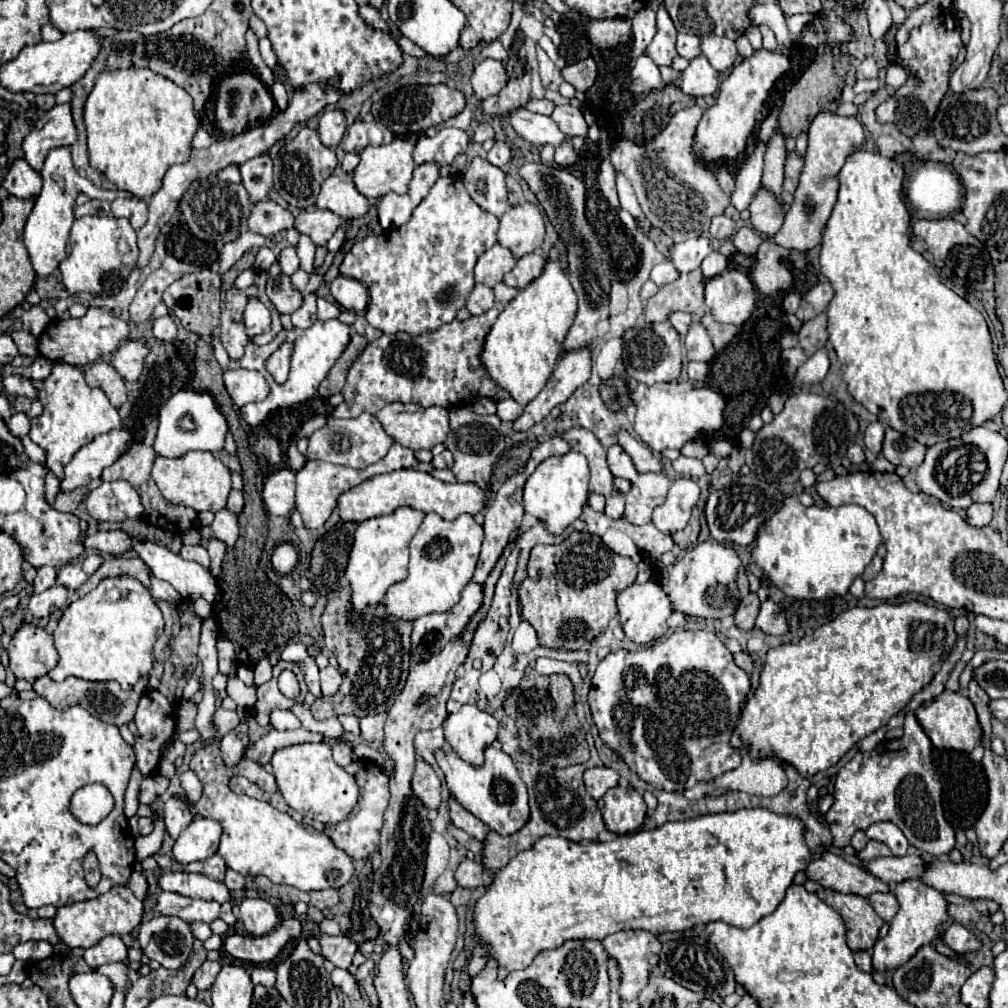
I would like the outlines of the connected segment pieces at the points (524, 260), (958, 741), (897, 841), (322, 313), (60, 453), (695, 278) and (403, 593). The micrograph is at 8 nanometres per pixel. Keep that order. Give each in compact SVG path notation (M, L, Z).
M534 252L526 254L520 260L516 260L516 266L504 276L504 284L522 290L522 288L526 288L532 280L536 280L542 274L544 264L546 264L544 256L534 254Z
M944 690L940 696L936 696L932 702L922 704L916 710L916 718L920 726L924 728L926 736L936 748L948 748L948 750L958 750L958 752L972 752L980 742L982 742L982 728L974 710L974 704L964 698L958 692Z
M876 822L872 824L868 830L866 830L866 836L872 838L872 840L878 840L878 842L884 842L894 856L906 856L908 852L908 840L904 838L902 830L892 824L892 822Z
M316 298L318 302L318 320L330 320L330 318L338 318L340 314L340 306L334 302L328 302L324 298Z
M54 364L50 376L44 380L44 388L38 392L38 400L42 404L42 414L32 418L30 438L46 450L48 468L64 478L64 466L72 460L72 456L86 444L90 444L98 434L106 434L112 428L118 428L122 418L118 410L108 402L102 390L90 388L84 380L80 368L70 364Z
M700 270L680 274L672 284L664 284L646 302L644 316L646 322L666 322L672 312L690 312L694 316L704 316L704 276Z
M426 514L418 534L410 542L408 578L390 586L386 592L386 610L400 620L416 620L432 612L448 612L458 600L462 588L470 582L480 544L484 540L482 526L470 514L462 514L452 522L442 520L438 514Z

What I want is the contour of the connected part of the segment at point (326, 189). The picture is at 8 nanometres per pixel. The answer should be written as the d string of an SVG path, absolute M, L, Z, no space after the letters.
M350 174L328 176L322 182L320 194L316 196L316 206L328 208L346 220L362 218L368 212L368 200L356 190Z

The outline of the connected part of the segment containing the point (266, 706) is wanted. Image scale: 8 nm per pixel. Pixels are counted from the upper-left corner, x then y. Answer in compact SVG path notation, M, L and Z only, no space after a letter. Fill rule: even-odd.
M280 660L280 662L274 666L272 672L274 672L272 678L270 678L266 684L258 686L258 700L256 700L256 706L254 706L254 720L256 720L260 726L270 724L270 712L272 712L272 710L276 710L276 708L280 708L280 710L290 710L294 704L304 702L304 696L306 696L306 692L308 692L308 688L306 688L304 682L302 682L302 680L304 680L302 670L300 670L300 666L296 666L294 662L284 662L284 660ZM284 668L294 670L296 676L298 676L298 680L300 680L302 692L300 692L300 696L294 698L294 700L286 698L286 696L278 690L278 684L276 684L276 680L278 680L278 676L280 676L280 672L282 672Z

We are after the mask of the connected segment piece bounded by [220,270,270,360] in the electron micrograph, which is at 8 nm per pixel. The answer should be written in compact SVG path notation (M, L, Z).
M258 270L254 284L246 290L238 290L238 288L230 288L224 294L222 300L222 316L220 316L220 340L224 350L228 352L228 356L232 360L238 360L244 354L244 346L248 344L248 334L244 334L244 302L248 302L248 298L256 296L262 298L262 302L268 306L268 296L264 294L264 286L266 286L266 270Z

